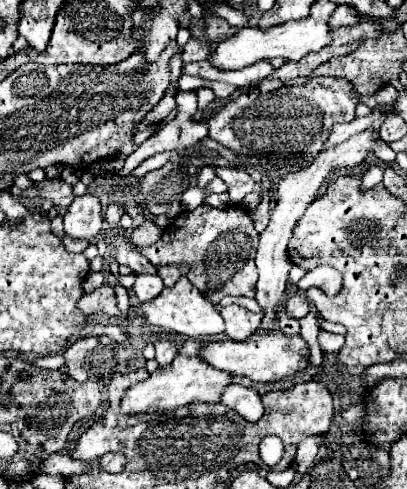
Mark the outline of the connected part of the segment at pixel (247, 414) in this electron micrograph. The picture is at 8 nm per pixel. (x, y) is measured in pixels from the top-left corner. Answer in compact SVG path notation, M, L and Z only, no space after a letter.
M230 384L228 388L224 388L224 396L220 398L220 404L232 408L248 422L258 422L260 416L264 414L260 394L254 388L242 388L242 386Z

